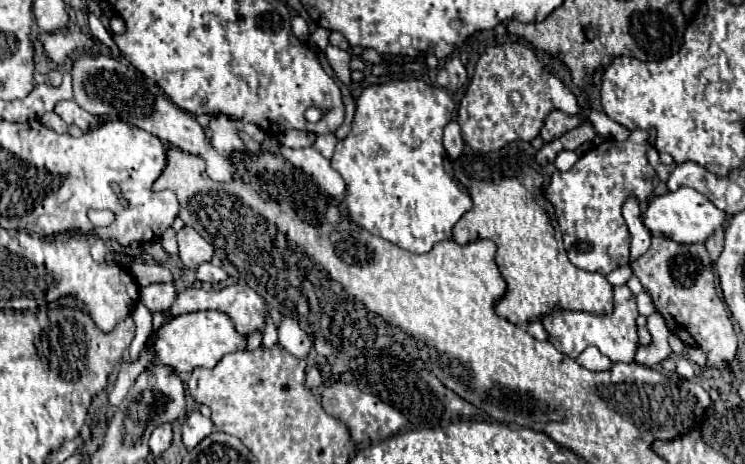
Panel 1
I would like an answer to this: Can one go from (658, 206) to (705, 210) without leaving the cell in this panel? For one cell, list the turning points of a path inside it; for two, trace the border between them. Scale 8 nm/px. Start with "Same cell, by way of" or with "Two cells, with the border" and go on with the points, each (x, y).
Same cell, by way of (689, 208)

